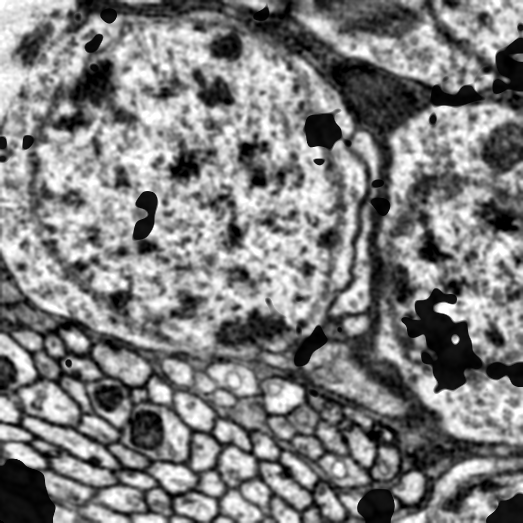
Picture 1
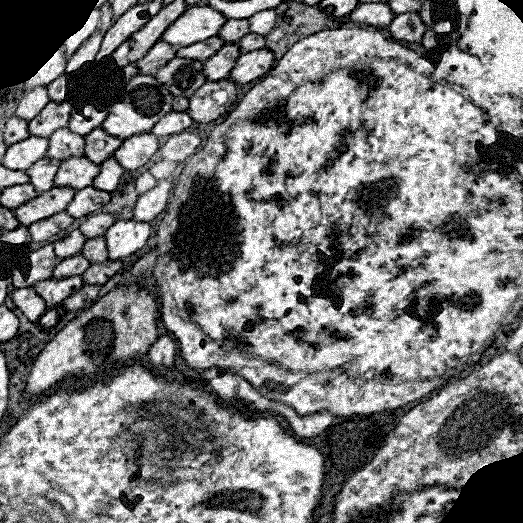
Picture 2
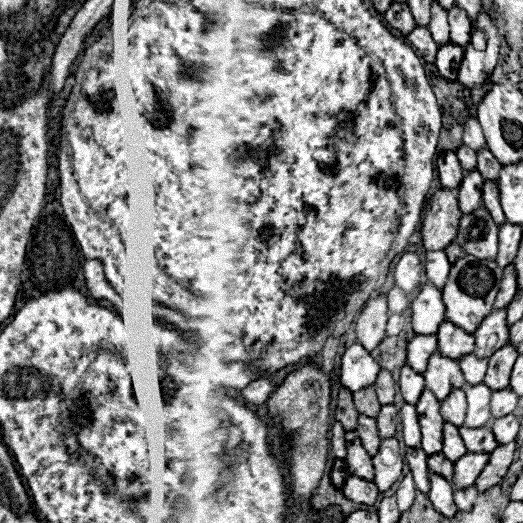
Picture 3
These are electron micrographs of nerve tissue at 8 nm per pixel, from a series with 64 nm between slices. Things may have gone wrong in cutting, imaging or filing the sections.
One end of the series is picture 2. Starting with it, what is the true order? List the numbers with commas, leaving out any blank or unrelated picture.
2, 3, 1

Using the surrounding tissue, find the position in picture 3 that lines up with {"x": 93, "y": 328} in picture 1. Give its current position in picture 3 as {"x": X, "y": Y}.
{"x": 429, "y": 173}

